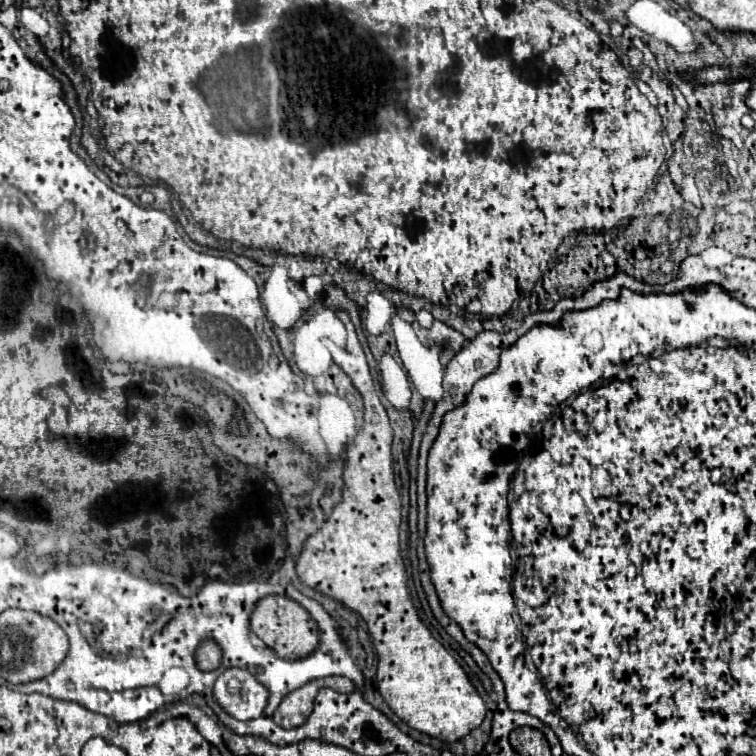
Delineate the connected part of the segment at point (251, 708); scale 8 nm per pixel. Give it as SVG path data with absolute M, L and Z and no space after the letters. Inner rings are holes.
M228 668L224 670L216 684L214 684L214 698L216 702L236 720L252 720L260 718L264 714L264 708L268 704L268 688L260 684L248 670L242 668ZM230 678L238 678L242 684L242 690L232 694L228 690Z

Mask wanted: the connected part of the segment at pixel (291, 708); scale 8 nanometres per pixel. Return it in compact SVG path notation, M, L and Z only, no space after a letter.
M312 682L312 684L306 684L304 688L298 688L292 694L288 694L282 700L282 704L278 706L278 710L274 712L274 722L282 728L302 726L314 710L316 692L318 692L318 686Z

